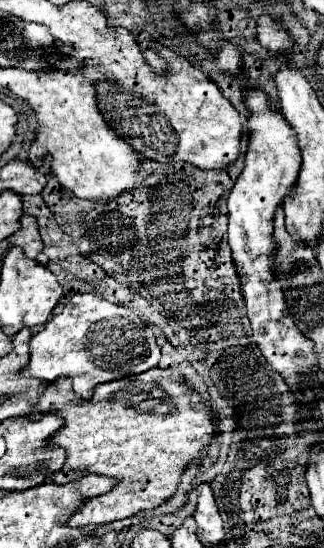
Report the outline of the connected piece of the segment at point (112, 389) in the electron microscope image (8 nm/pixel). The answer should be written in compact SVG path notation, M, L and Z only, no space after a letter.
M153 368L149 372L115 380L97 386L93 400L81 400L75 394L77 400L67 402L65 406L51 406L65 416L65 428L57 432L57 436L51 440L51 444L57 444L67 450L67 462L61 472L53 476L53 482L59 480L79 480L85 474L101 474L101 476L117 476L123 478L111 492L97 496L97 500L87 500L83 510L73 516L69 524L77 528L85 526L101 526L107 522L123 520L129 516L135 516L143 510L153 510L165 504L177 490L181 482L183 470L201 458L201 450L211 444L213 434L217 432L213 426L211 408L205 404L201 394L187 384L183 376L179 376L173 370Z

